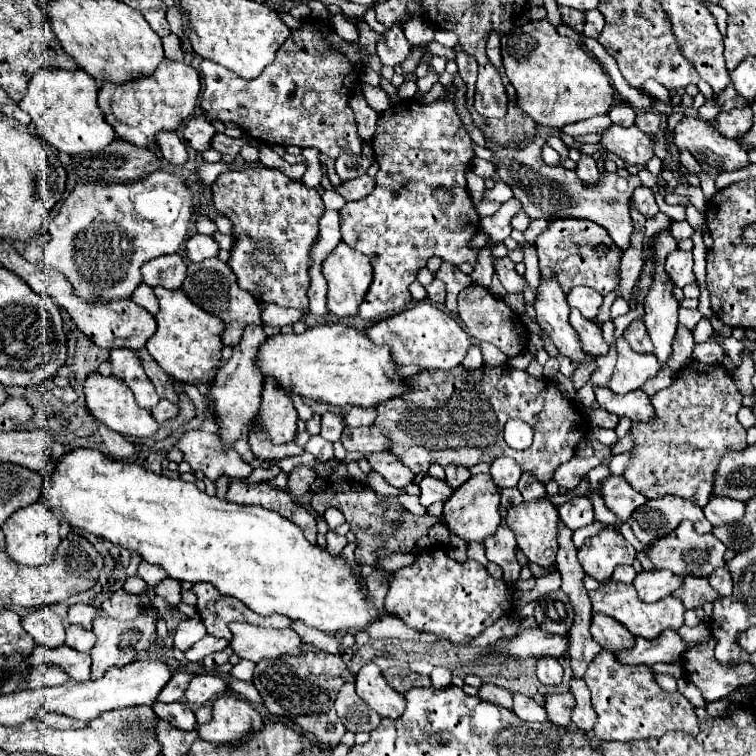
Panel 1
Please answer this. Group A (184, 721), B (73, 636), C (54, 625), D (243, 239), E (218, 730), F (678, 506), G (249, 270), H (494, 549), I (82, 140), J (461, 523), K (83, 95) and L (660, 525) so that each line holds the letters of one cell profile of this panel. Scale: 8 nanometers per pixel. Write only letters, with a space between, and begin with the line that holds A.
A
B
C
D G
E
F L
H
I K
J

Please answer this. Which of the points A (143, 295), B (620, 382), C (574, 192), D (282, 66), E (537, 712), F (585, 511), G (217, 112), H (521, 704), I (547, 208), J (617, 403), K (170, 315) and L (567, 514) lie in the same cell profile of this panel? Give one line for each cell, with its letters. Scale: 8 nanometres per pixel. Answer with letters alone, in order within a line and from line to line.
A
B
C I
D G
E H
F L
J
K

